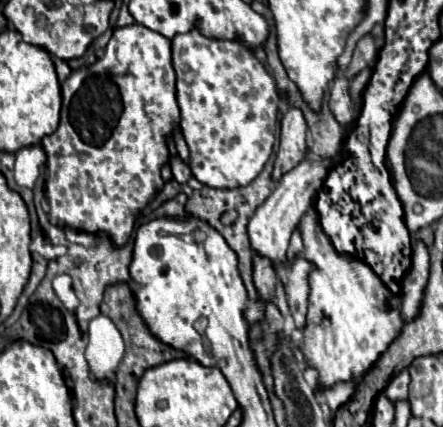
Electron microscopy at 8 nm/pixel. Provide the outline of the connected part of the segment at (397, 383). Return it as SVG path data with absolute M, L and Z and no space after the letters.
M402 370L396 378L392 378L392 382L386 386L384 394L390 402L398 402L398 400L408 400L408 384L410 384L410 374L408 370Z

